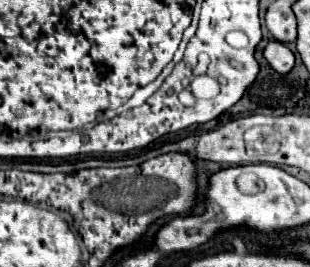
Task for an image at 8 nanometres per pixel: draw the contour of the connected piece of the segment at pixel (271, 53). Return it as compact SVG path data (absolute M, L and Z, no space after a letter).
M270 41L264 49L264 57L272 65L272 69L282 75L286 75L294 67L294 53L280 41Z

